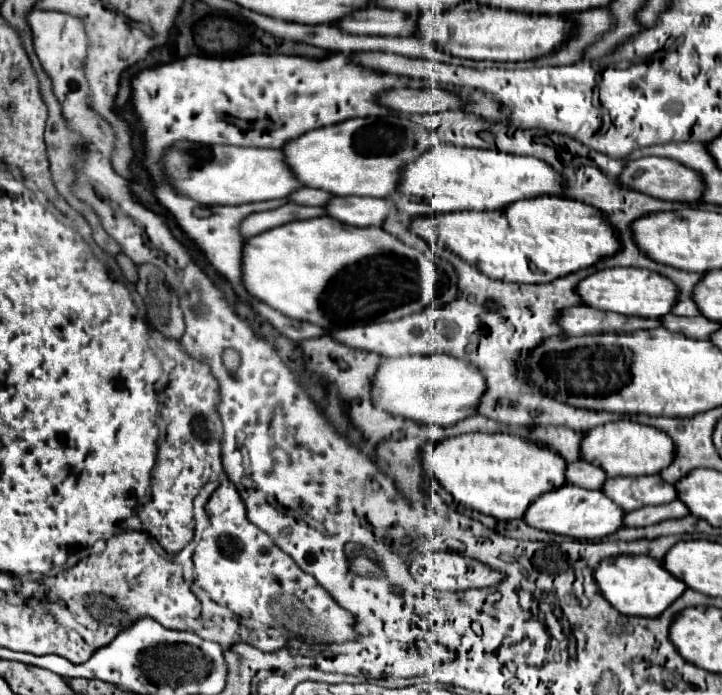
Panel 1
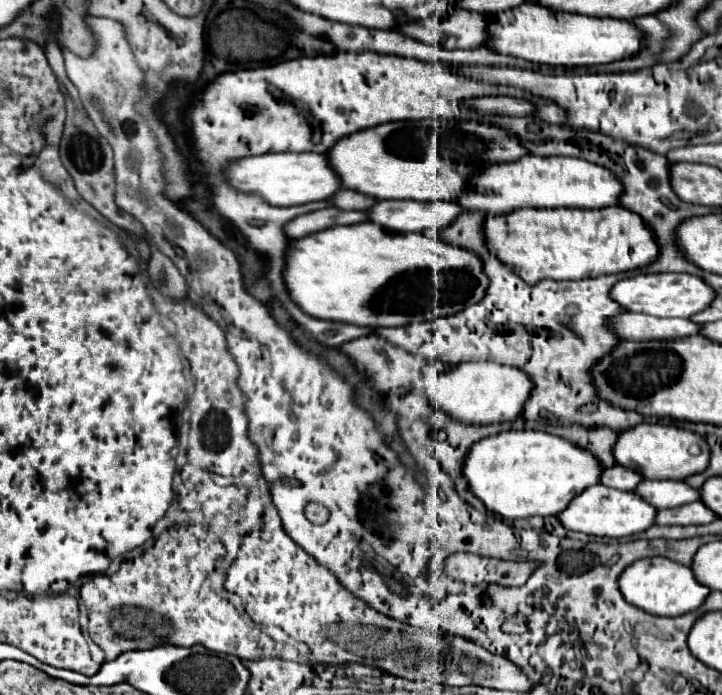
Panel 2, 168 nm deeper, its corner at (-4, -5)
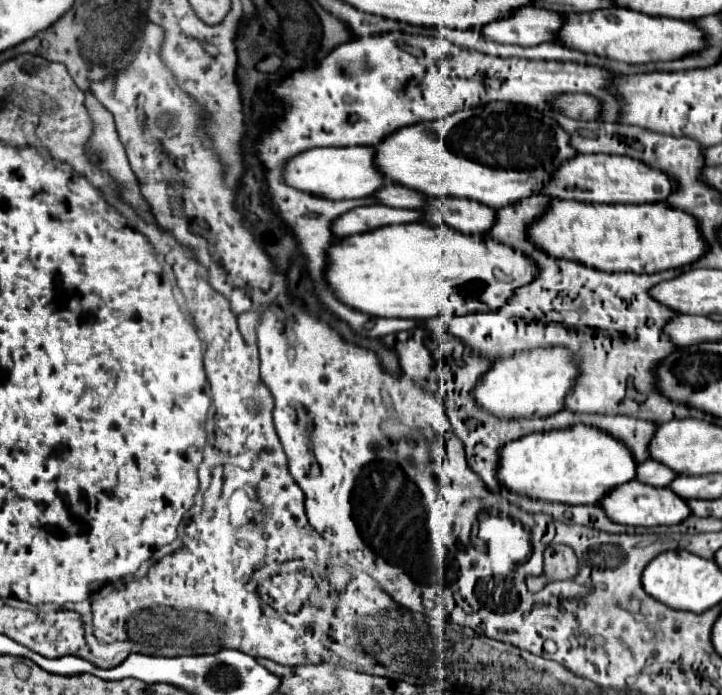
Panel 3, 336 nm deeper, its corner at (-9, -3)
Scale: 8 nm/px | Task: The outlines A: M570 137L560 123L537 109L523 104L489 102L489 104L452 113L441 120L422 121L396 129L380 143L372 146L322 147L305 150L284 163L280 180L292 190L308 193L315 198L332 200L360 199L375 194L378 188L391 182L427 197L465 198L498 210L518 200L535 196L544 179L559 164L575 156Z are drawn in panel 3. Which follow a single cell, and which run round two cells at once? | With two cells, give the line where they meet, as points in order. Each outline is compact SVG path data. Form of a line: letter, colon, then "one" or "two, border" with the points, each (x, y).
A: two, border (372, 145), (374, 167), (388, 181)

